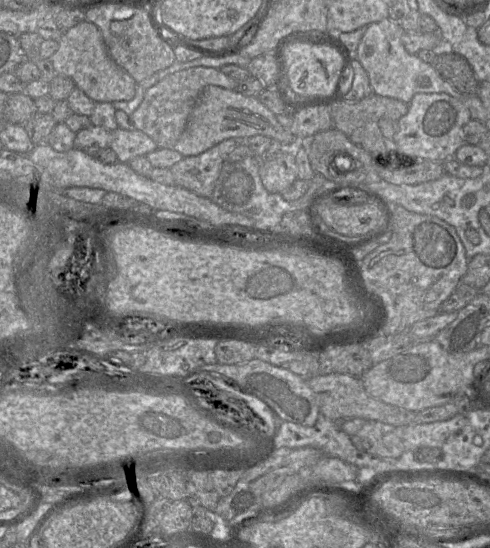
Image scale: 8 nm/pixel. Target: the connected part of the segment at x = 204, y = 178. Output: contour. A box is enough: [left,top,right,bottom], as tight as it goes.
[170,139,237,198]

